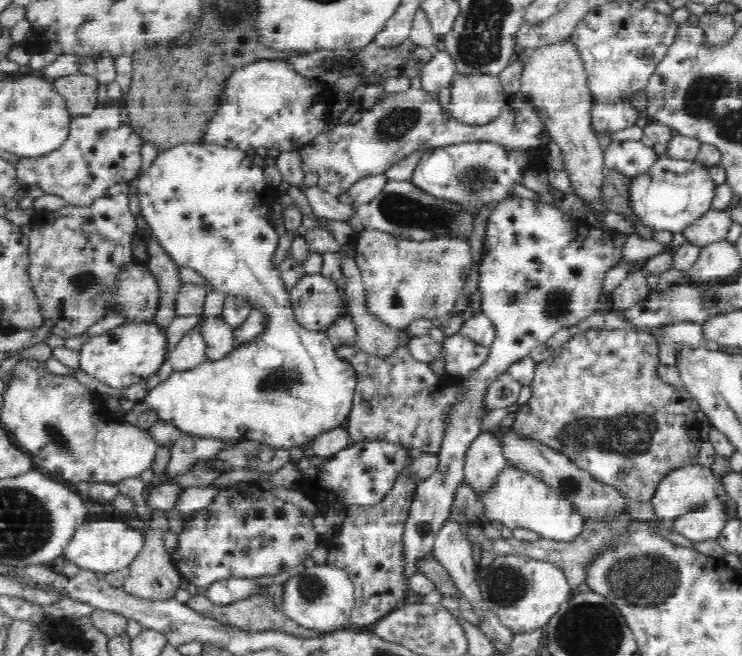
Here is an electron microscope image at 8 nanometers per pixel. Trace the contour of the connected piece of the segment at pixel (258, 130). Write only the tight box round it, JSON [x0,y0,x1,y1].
[206,60,330,154]

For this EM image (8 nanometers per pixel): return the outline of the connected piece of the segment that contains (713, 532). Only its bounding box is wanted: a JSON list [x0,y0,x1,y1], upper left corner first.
[672,496,726,543]

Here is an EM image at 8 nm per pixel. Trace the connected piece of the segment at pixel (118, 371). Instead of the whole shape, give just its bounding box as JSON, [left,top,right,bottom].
[79,323,166,391]

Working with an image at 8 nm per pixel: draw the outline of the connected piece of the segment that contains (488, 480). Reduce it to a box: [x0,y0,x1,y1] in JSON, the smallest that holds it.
[465,434,508,493]

